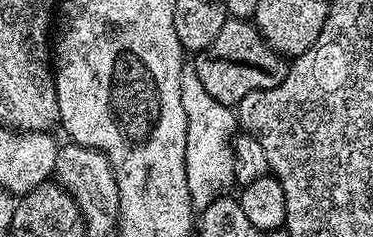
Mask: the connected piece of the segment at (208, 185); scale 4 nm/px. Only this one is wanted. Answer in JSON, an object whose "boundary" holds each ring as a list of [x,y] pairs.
{"boundary":[[[193,67],[181,70],[181,98],[183,111],[187,111],[187,191],[191,195],[194,210],[200,211],[215,203],[215,199],[228,190],[225,188],[229,184],[234,184],[231,142],[239,125],[239,117],[230,106],[219,103],[219,99],[211,99],[211,95],[207,95],[207,87],[199,83],[199,75]]]}

